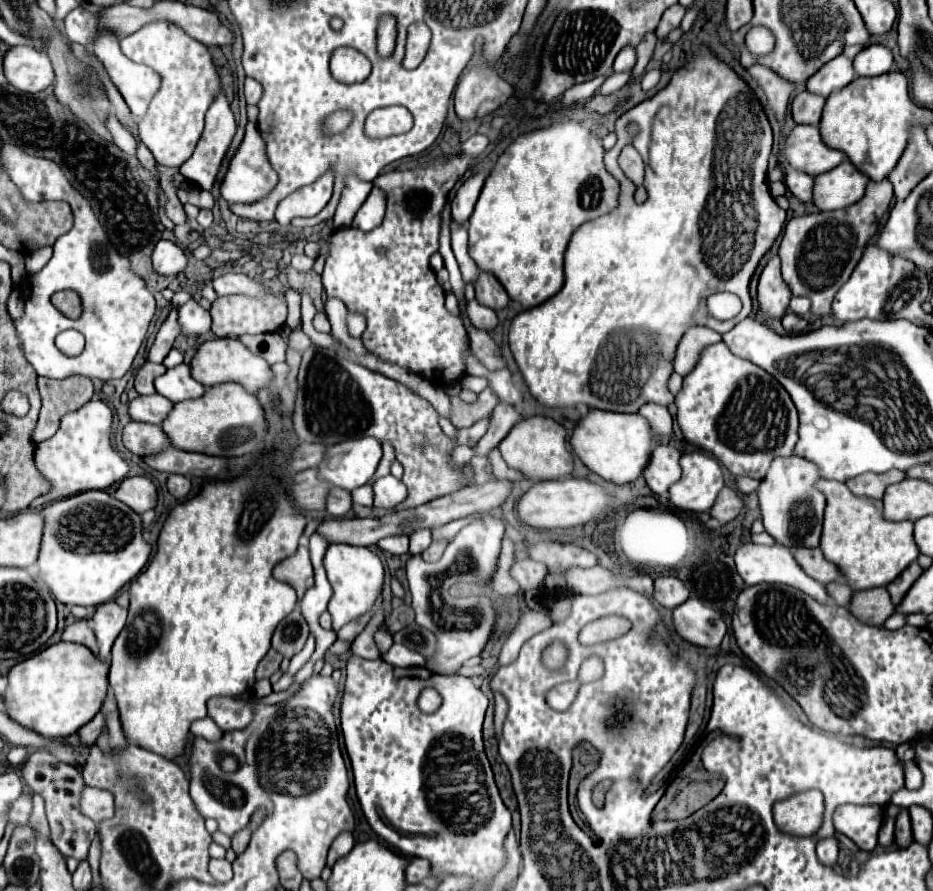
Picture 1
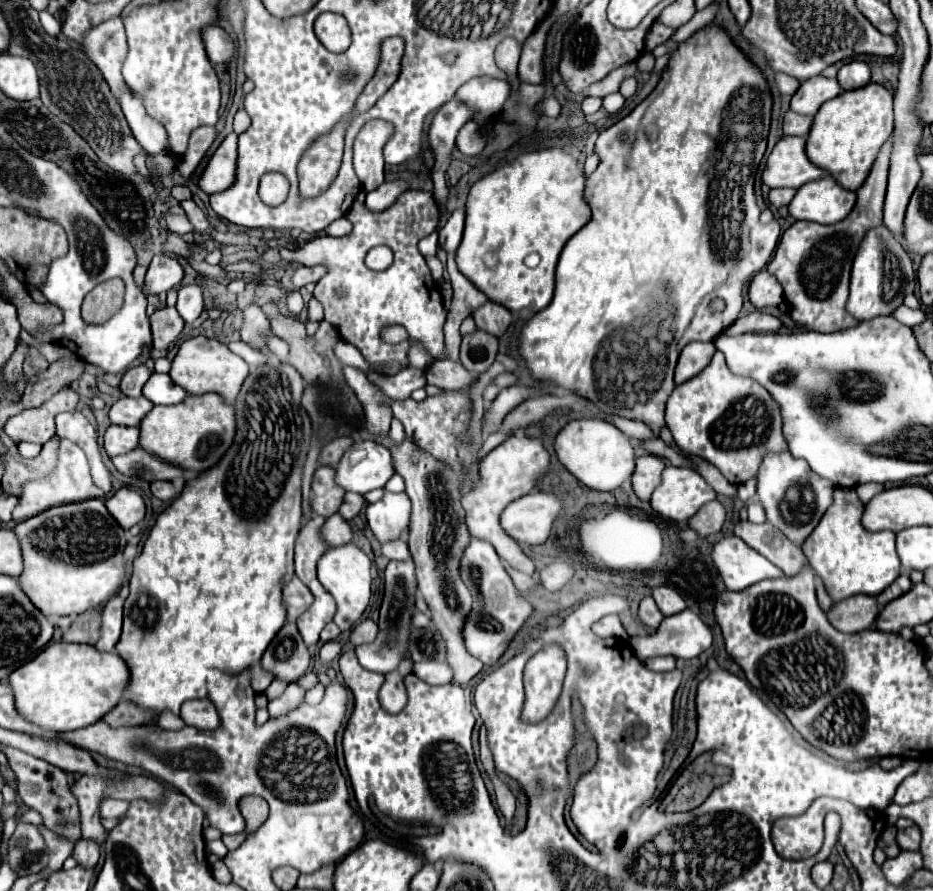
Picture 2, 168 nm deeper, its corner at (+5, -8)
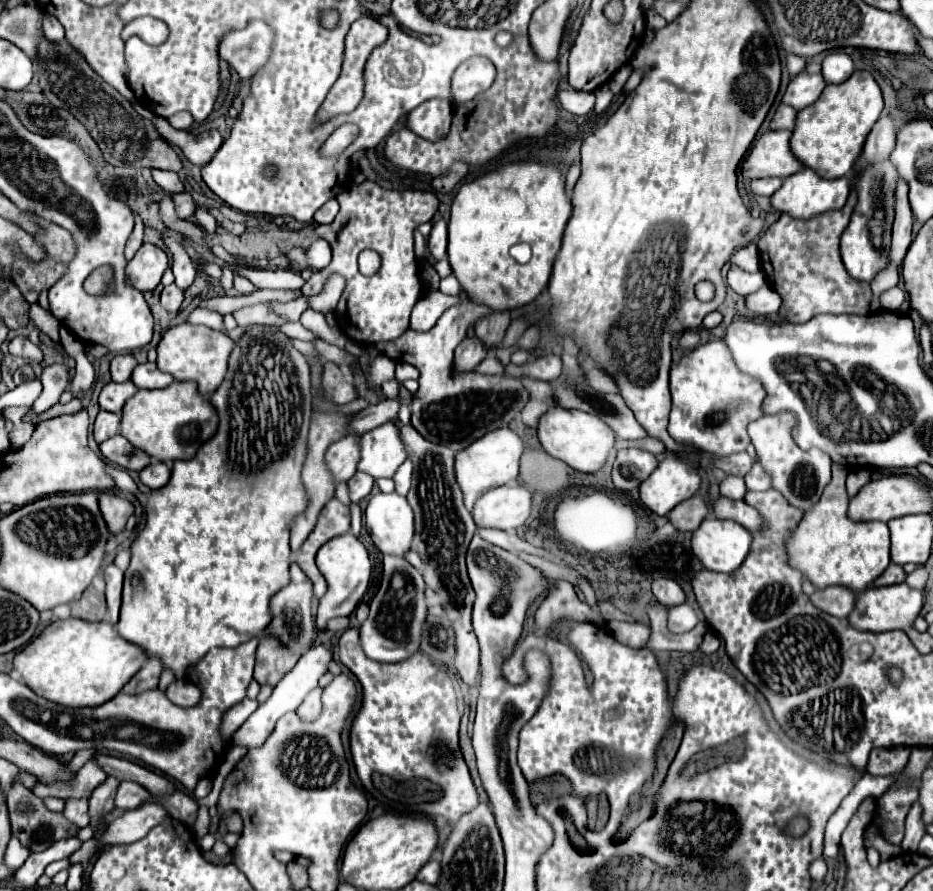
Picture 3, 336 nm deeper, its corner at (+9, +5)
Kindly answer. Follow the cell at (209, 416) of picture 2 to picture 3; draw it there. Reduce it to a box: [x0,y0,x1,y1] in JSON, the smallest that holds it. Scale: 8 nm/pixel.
[120,381,218,463]

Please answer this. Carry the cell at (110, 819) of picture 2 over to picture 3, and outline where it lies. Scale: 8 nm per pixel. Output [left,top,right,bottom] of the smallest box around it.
[116,781,146,809]

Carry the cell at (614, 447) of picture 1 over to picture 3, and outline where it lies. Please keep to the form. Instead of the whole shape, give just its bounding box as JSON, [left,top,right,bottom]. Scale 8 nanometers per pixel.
[538,407,616,473]

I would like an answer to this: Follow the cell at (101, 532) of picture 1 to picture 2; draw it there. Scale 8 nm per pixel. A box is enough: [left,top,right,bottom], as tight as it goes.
[14,498,126,618]

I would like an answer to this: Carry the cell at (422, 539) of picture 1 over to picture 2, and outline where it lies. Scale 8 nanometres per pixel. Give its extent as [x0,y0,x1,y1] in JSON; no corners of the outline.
[356,560,416,674]

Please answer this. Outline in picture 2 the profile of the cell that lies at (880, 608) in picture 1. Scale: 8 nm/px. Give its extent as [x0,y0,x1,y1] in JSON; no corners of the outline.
[828,596,878,634]

